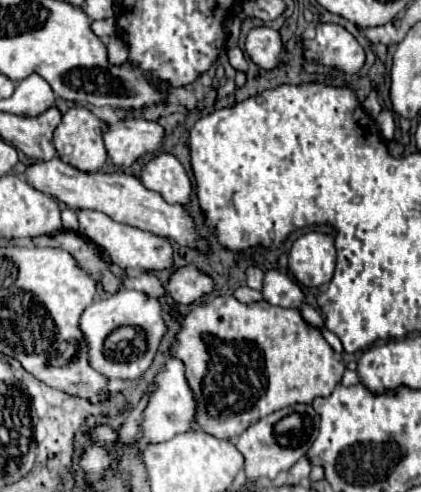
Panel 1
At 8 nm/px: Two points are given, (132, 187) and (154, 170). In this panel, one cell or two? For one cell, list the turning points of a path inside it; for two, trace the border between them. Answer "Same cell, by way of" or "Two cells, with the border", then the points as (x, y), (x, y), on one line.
Two cells, with the border (138, 175), (147, 189), (159, 193), (167, 203), (185, 206)

